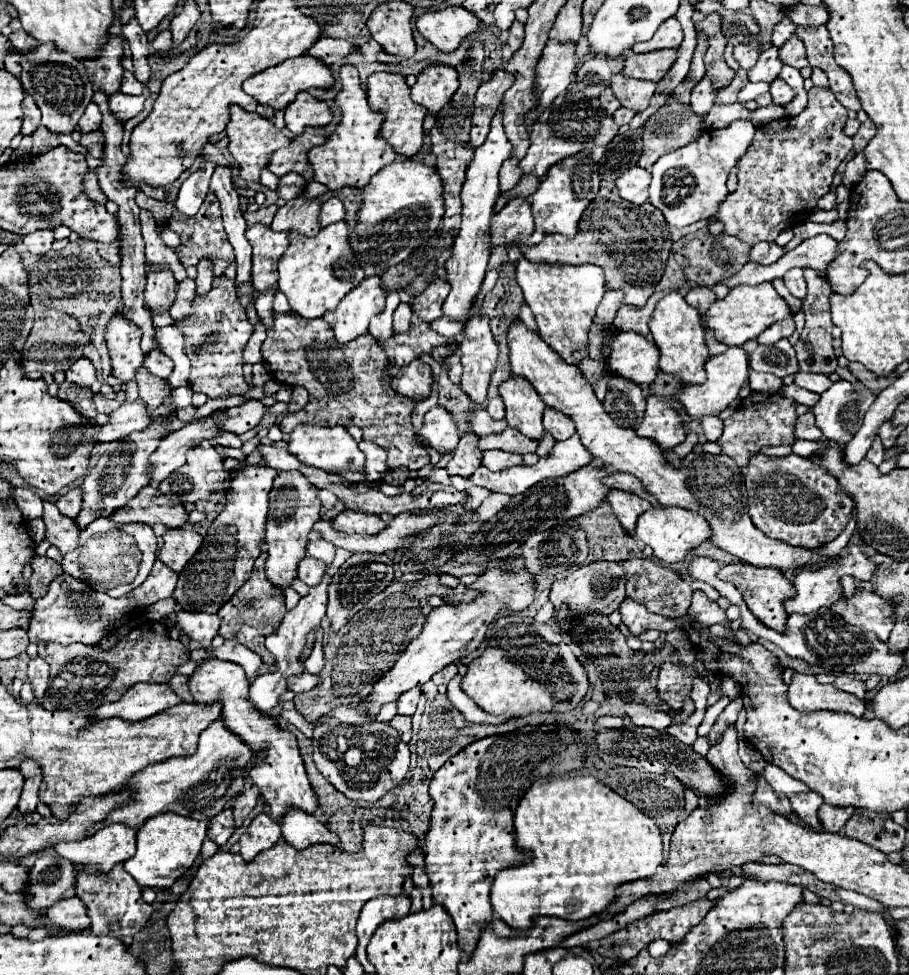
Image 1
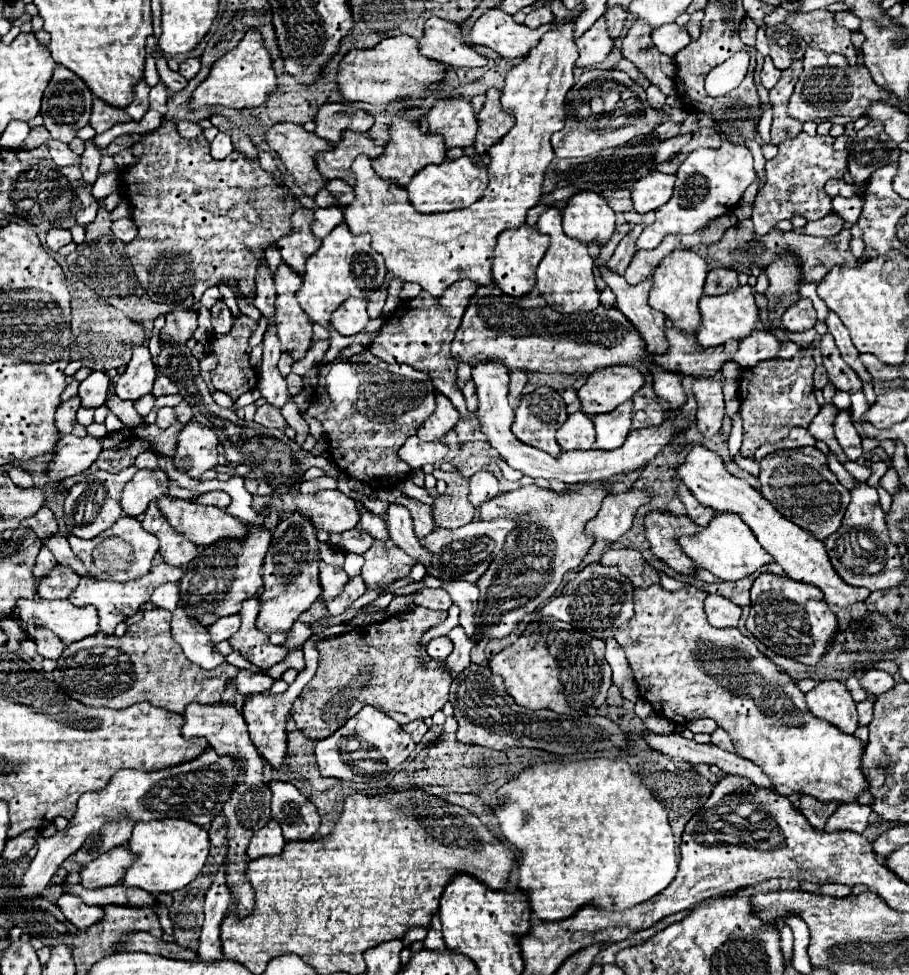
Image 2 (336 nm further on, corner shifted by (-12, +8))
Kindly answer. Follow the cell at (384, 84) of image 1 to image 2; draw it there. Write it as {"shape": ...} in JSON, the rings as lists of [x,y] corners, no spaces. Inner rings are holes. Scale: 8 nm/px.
{"shape":[[[396,114],[390,124],[390,138],[384,146],[384,152],[382,156],[372,160],[372,166],[378,172],[378,176],[392,178],[396,184],[406,186],[410,178],[414,176],[414,172],[418,172],[426,164],[440,164],[444,158],[446,158],[446,148],[444,148],[444,140],[440,134],[422,132],[418,122],[406,120],[402,114]]]}

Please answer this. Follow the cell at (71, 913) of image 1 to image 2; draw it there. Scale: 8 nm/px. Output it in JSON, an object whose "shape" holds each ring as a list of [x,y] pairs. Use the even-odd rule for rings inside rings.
{"shape":[[[62,894],[58,898],[58,906],[64,912],[66,920],[70,920],[76,928],[88,928],[90,924],[98,922],[102,918],[102,908],[100,906],[88,906],[82,902],[82,898],[72,896],[72,894]]]}

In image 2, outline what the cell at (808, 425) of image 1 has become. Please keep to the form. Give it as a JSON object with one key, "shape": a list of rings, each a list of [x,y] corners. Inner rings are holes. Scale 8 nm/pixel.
{"shape":[[[796,426],[790,430],[788,438],[778,442],[778,444],[768,444],[768,446],[762,446],[758,452],[756,452],[756,460],[760,460],[762,456],[770,454],[772,450],[782,450],[782,448],[804,448],[804,446],[814,446],[816,444],[816,438],[810,434],[808,428],[802,428],[802,426]]]}

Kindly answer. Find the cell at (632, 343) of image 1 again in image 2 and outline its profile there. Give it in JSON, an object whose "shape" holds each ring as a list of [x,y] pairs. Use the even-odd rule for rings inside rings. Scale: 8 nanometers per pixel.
{"shape":[[[634,366],[600,368],[598,372],[592,372],[578,390],[582,412],[588,416],[612,412],[618,404],[630,400],[644,382],[644,374]]]}

